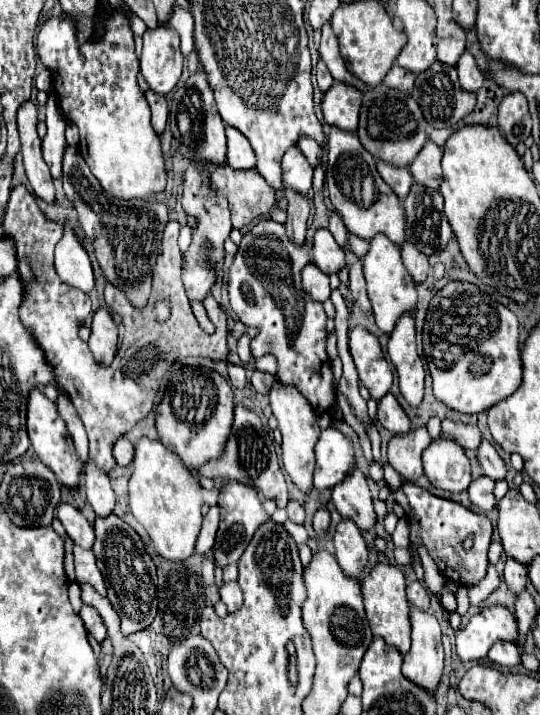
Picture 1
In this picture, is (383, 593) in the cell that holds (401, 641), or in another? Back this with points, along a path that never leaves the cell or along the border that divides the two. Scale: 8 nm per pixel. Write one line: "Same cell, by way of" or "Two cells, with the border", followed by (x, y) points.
Same cell, by way of (395, 617)

